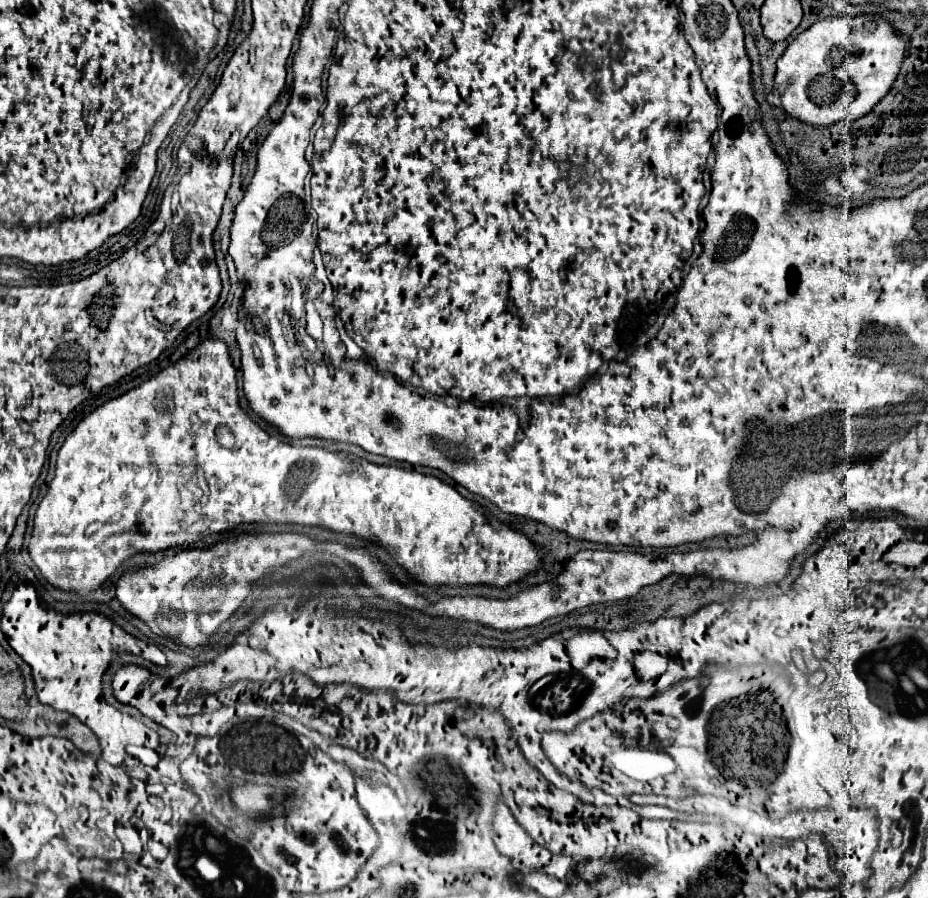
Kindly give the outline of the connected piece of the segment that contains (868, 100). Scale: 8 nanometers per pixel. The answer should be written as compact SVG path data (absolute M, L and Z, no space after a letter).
M856 16L856 18L824 18L814 22L808 30L800 32L796 40L788 44L778 58L778 70L774 74L774 92L778 92L782 110L812 126L830 126L840 120L858 120L866 116L892 88L902 60L906 56L908 42L896 34L896 30L880 16Z

